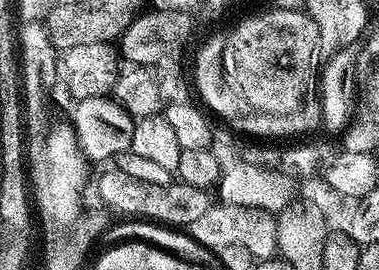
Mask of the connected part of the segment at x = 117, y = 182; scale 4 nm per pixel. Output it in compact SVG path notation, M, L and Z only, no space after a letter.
M117 169L106 171L98 179L98 195L102 198L101 206L107 212L125 217L127 220L145 220L163 224L169 228L189 229L192 221L204 217L212 206L211 196L205 191L181 181L168 185L151 185L148 181L136 181L136 177L128 177L128 173Z

